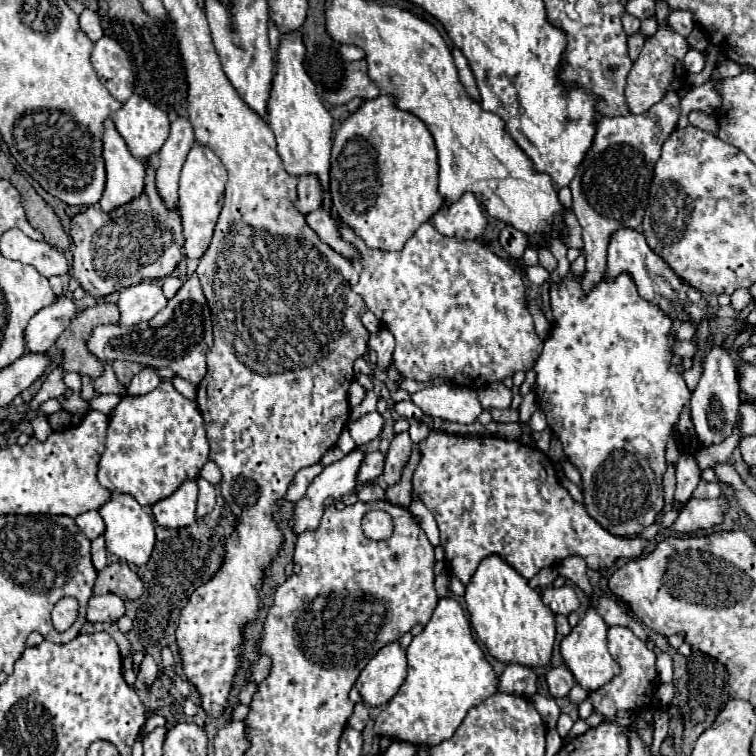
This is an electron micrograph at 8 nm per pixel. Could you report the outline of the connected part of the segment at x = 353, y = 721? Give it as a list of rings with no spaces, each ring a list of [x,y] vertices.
[[[357,703],[357,705],[355,705],[355,711],[353,711],[353,715],[349,717],[349,727],[357,729],[357,731],[363,731],[363,727],[365,727],[367,719],[369,719],[367,707],[365,707],[363,703]]]

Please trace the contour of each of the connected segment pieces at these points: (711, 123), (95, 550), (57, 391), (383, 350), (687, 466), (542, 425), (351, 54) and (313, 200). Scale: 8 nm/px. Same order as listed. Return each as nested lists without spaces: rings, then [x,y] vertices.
[[[691,111],[689,113],[689,123],[693,125],[693,127],[699,127],[699,129],[703,129],[703,131],[711,131],[711,133],[717,133],[717,119],[715,117],[711,117],[711,115],[707,115],[707,113],[703,113],[703,111]]]
[[[95,537],[91,541],[91,555],[93,555],[93,565],[97,571],[101,571],[107,565],[107,549],[105,549],[105,539]]]
[[[55,367],[55,369],[47,375],[47,379],[43,381],[39,393],[31,399],[29,409],[31,409],[31,411],[37,411],[37,409],[41,407],[41,403],[45,403],[47,399],[51,399],[51,397],[63,397],[65,393],[67,393],[67,385],[63,383],[63,369],[61,369],[61,367]]]
[[[381,329],[369,339],[369,347],[377,353],[377,365],[387,367],[393,359],[393,349],[395,349],[393,333],[389,333],[389,329]]]
[[[683,453],[677,461],[677,491],[675,491],[675,503],[687,503],[691,499],[693,489],[697,487],[701,479],[701,469],[697,467],[695,457],[689,453]]]
[[[537,409],[532,415],[529,426],[532,432],[541,432],[548,427],[545,413],[541,409]]]
[[[341,45],[339,53],[341,53],[343,61],[357,61],[357,59],[365,57],[365,53],[359,47],[355,47],[355,45]]]
[[[299,177],[299,187],[297,187],[297,209],[301,213],[315,211],[321,203],[321,183],[317,177]]]

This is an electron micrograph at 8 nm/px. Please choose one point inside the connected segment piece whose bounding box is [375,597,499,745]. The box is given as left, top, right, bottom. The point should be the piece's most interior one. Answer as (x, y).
(448, 673)

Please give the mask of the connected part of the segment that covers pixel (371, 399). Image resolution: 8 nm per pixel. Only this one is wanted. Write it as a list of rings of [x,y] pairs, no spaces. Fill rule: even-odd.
[[[367,391],[367,397],[363,399],[363,403],[359,407],[353,407],[351,411],[351,419],[357,419],[369,411],[375,411],[375,405],[377,405],[377,395],[373,391]]]

